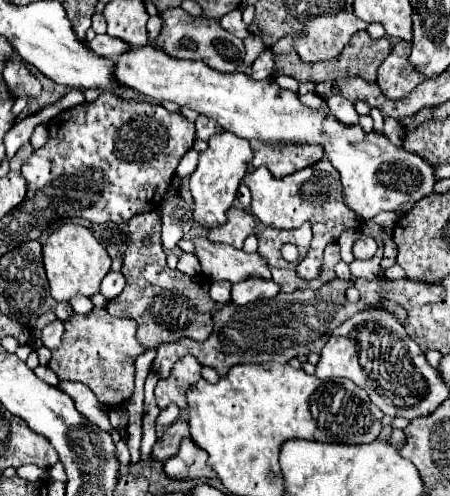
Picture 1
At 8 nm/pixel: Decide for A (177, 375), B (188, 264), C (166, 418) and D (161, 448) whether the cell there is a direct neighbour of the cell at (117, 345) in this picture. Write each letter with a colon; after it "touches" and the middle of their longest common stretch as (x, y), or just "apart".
A: apart
B: apart
C: apart
D: apart

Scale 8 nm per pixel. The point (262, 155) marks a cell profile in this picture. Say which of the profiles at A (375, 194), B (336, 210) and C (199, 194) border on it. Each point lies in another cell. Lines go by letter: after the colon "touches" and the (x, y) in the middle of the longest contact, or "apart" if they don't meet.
A: touches (290, 144)
B: touches (284, 175)
C: touches (253, 155)

